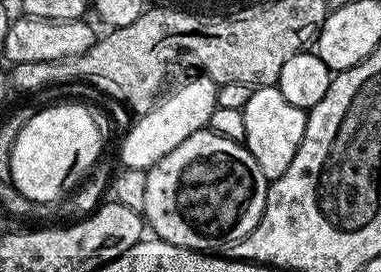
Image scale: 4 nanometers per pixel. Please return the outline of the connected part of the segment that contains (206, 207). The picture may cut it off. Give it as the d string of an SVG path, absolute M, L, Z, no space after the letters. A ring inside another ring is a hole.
M206 127L149 166L143 216L160 240L198 251L221 251L255 231L270 184L242 142L223 139Z

